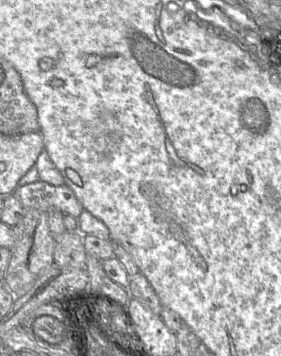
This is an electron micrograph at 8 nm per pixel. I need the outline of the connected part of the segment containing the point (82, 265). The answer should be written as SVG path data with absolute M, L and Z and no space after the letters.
M65 231L55 238L54 263L63 268L86 269L86 251L83 235L78 231Z

